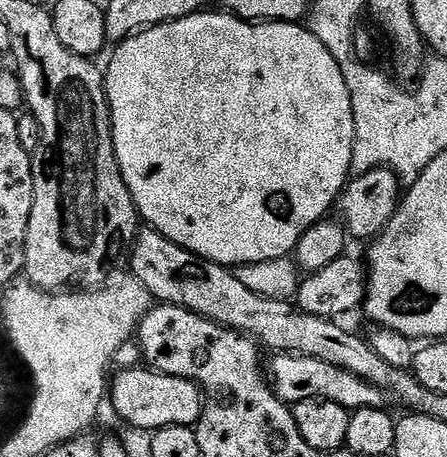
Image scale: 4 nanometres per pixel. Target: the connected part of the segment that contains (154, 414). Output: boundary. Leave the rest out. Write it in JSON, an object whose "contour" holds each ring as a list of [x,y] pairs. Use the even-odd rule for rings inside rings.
{"contour":[[[145,365],[117,371],[114,376],[111,379],[111,403],[113,399],[113,407],[123,422],[152,433],[164,427],[193,427],[201,420],[203,392],[196,383],[165,375]]]}

